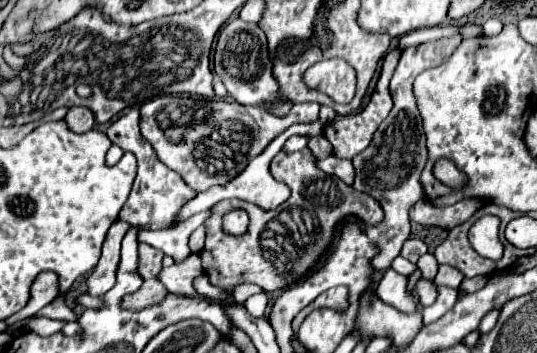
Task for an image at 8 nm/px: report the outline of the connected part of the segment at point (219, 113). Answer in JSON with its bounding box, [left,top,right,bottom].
[140,94,320,190]

